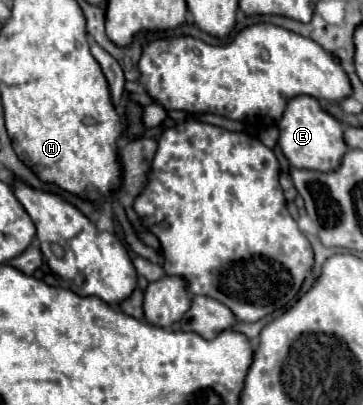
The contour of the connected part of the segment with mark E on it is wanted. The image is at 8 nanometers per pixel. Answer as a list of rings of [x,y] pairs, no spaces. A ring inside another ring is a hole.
[[[305,95],[291,99],[279,121],[279,131],[279,147],[291,167],[311,171],[337,171],[337,167],[341,167],[341,155],[347,151],[343,127],[335,117],[321,109],[317,99]]]

